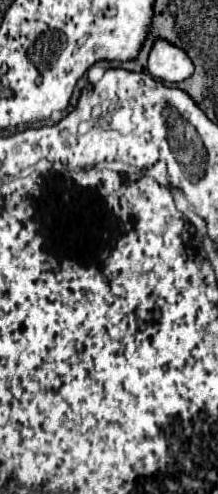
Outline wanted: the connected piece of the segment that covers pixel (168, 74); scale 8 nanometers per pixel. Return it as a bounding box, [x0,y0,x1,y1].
[147,38,193,82]

